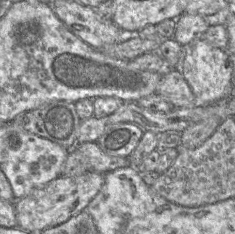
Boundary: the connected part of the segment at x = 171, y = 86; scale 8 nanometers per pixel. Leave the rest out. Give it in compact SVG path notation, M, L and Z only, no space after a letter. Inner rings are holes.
M180 70L162 75L156 94L171 102L175 108L196 106L195 96Z

